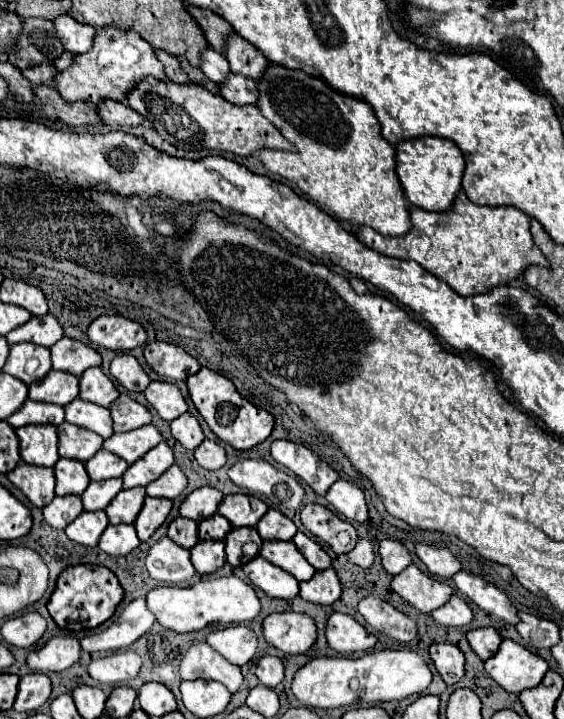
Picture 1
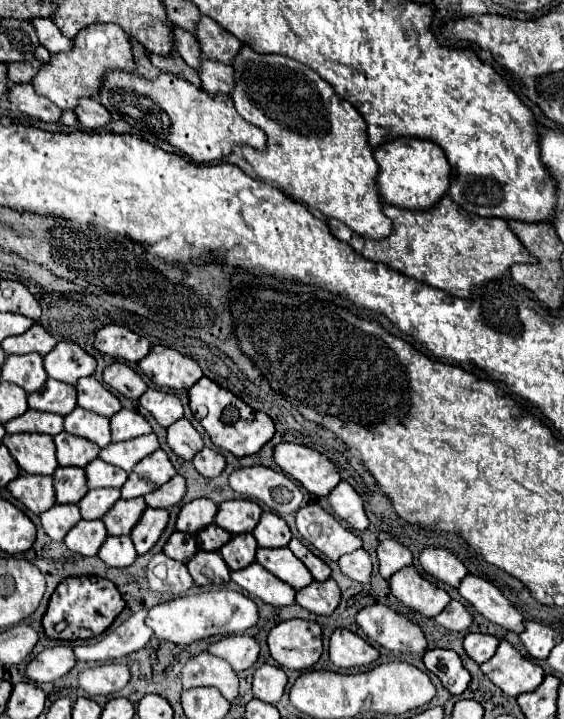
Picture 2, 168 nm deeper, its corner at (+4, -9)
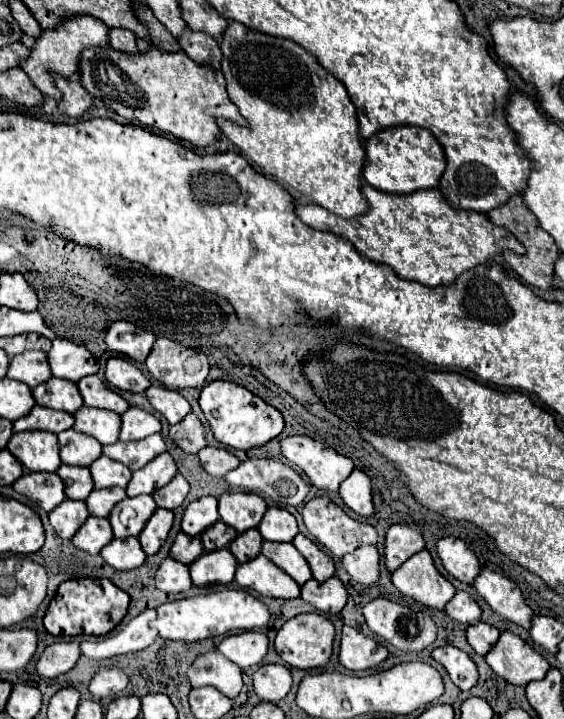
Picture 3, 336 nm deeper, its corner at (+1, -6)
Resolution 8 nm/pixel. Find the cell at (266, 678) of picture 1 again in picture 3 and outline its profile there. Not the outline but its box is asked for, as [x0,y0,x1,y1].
[254,665,292,703]

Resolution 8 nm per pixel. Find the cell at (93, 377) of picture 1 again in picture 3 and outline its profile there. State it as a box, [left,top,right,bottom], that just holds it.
[78,375,130,415]

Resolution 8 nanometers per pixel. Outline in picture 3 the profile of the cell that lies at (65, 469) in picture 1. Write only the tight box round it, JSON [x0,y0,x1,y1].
[56,465,94,500]

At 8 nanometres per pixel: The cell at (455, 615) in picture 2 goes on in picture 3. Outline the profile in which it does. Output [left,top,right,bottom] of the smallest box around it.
[446,591,480,625]

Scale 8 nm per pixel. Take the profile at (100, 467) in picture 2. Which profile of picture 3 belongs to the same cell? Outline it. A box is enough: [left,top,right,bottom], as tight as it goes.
[90,455,132,489]

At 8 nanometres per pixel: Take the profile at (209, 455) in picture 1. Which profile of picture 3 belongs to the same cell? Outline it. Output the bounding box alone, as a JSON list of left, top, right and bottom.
[198,447,240,477]

